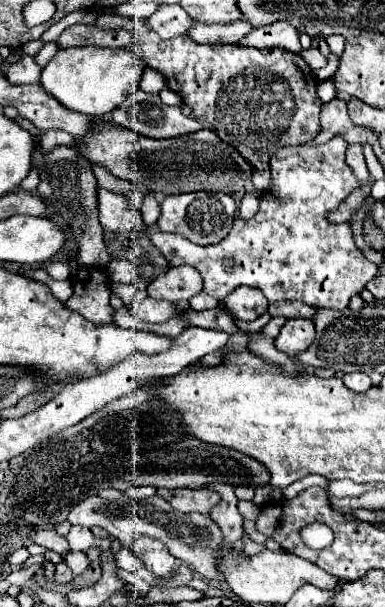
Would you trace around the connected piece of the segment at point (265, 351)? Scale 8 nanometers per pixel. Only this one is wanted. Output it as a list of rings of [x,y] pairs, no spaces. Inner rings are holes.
[[[259,333],[249,334],[251,341],[249,343],[249,350],[256,355],[277,363],[282,366],[284,375],[296,375],[300,368],[295,365],[293,359],[278,351],[274,346],[274,339],[262,336]]]

